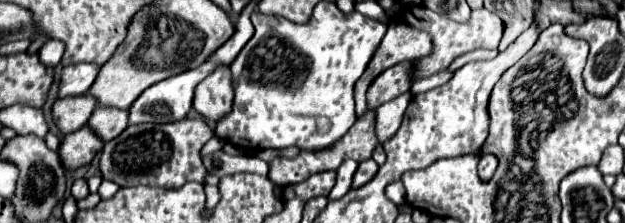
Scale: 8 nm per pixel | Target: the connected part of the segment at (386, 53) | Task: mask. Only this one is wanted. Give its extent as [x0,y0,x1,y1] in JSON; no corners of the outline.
[354,21,432,115]

